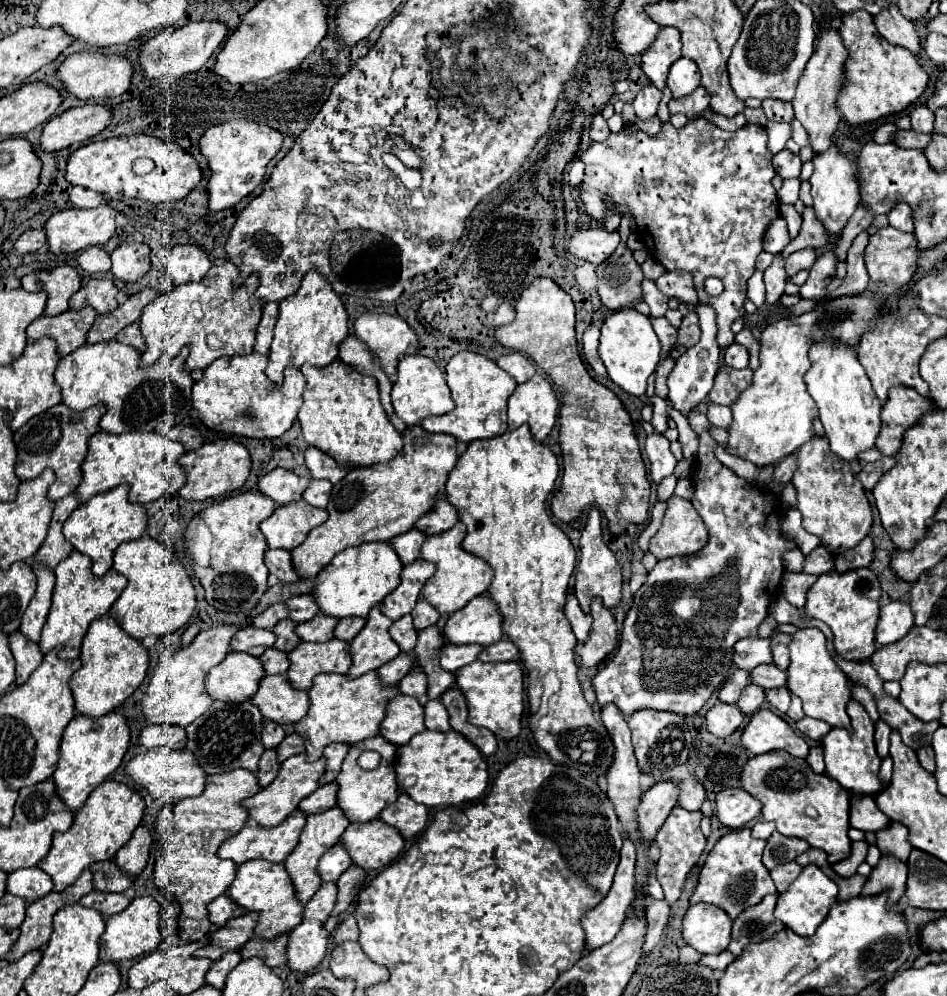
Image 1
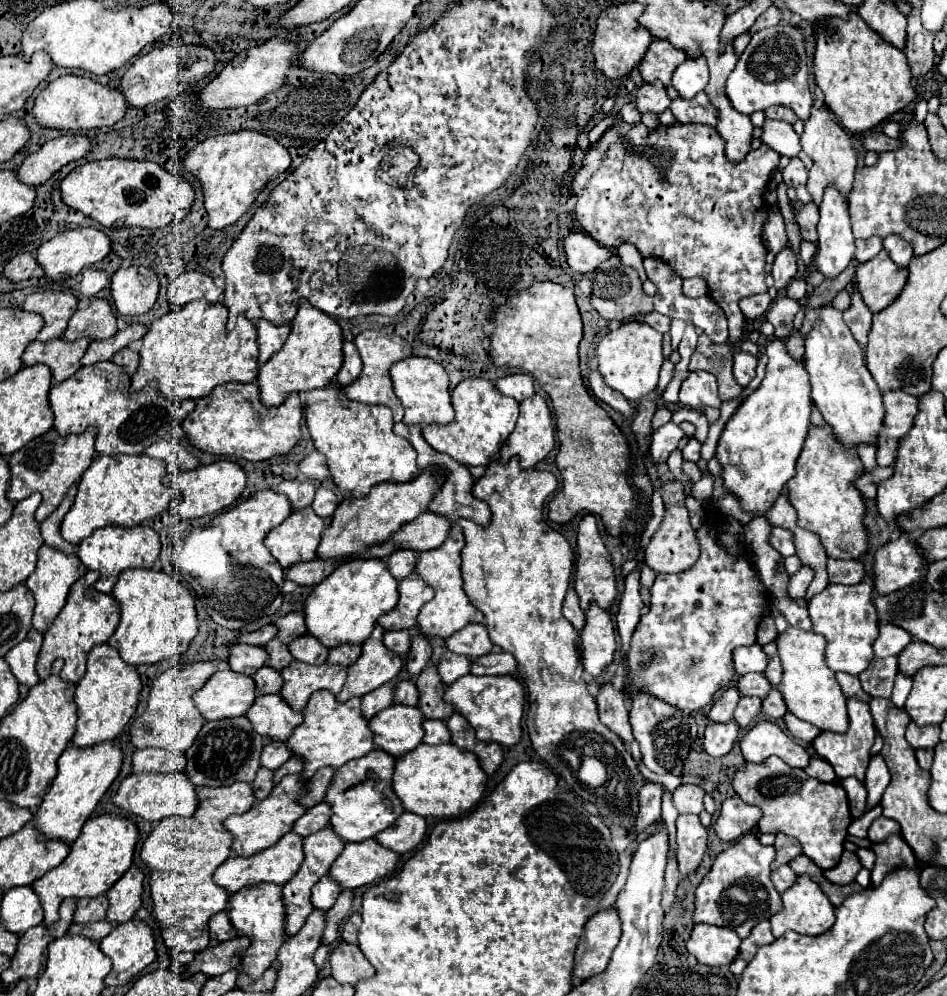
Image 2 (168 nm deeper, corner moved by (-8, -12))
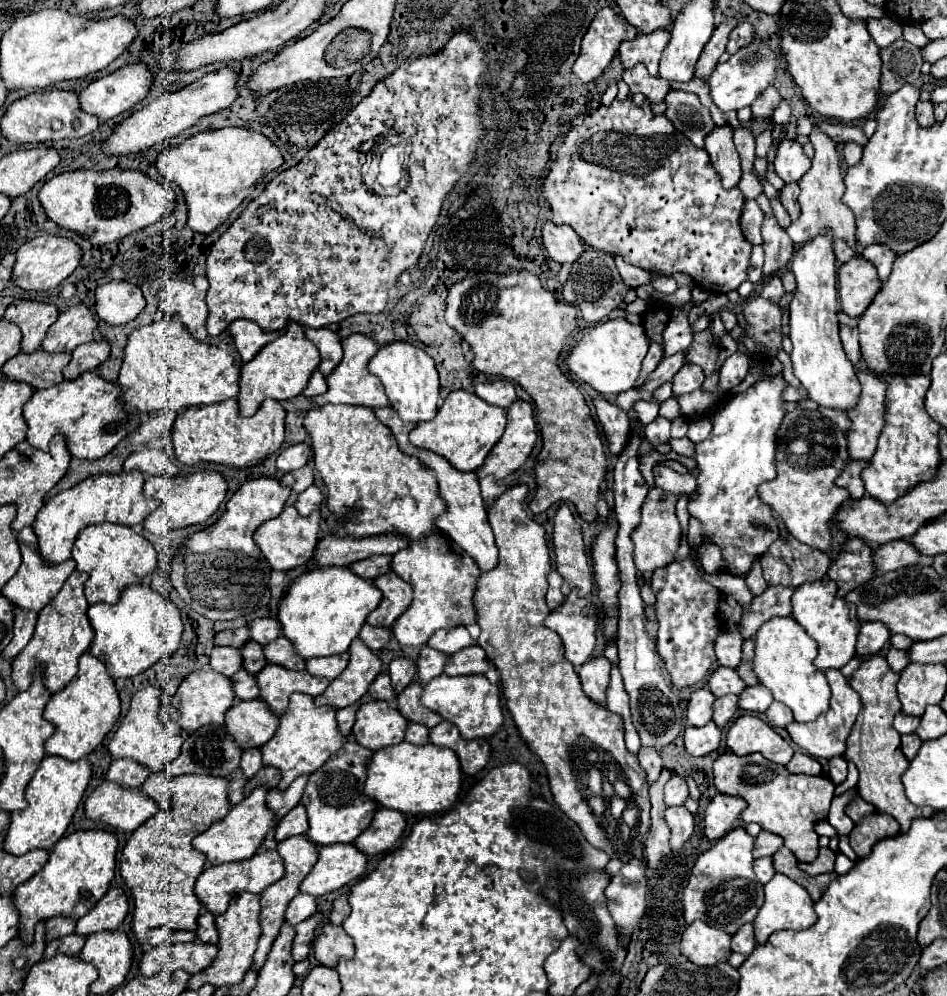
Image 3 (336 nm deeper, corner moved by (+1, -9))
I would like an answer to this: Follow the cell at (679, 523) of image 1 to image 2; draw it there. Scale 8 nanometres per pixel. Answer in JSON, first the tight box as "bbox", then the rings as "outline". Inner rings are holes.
{"bbox":[646,481,700,573],"outline":[[[672,481],[662,487],[662,497],[664,497],[664,507],[666,515],[660,525],[660,529],[652,535],[648,547],[646,547],[646,565],[652,567],[656,573],[680,573],[686,571],[696,563],[700,557],[700,543],[696,539],[696,531],[690,525],[688,511],[684,507],[684,491],[678,481]]]}

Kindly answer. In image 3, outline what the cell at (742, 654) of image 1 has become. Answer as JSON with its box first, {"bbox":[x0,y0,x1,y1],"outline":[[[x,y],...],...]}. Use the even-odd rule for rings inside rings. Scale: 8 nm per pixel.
{"bbox":[715,626,743,668],"outline":[[[723,626],[723,632],[715,638],[715,656],[721,666],[737,668],[741,662],[743,638],[735,626]]]}

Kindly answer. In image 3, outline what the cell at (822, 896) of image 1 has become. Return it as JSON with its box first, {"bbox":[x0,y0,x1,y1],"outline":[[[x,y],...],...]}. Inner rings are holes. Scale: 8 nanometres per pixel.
{"bbox":[753,874,817,944],"outline":[[[775,874],[765,884],[765,902],[759,908],[757,918],[753,920],[757,944],[765,944],[767,938],[777,930],[805,930],[805,928],[811,928],[815,922],[817,922],[817,914],[813,912],[813,900],[809,898],[803,886],[799,886],[795,880],[783,874]]]}

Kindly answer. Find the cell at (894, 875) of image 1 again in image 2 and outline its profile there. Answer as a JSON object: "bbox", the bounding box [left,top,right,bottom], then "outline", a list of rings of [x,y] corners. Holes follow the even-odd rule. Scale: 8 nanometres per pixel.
{"bbox":[870,835,918,885],"outline":[[[892,835],[884,843],[872,843],[870,847],[876,853],[876,865],[872,869],[872,885],[880,885],[888,873],[896,871],[898,867],[914,869],[918,865],[912,849],[900,835]]]}

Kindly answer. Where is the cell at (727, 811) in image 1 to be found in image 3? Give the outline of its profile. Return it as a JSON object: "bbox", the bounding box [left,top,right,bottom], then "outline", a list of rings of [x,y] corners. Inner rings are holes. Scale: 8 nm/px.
{"bbox":[705,794,747,840],"outline":[[[717,794],[707,810],[705,810],[705,836],[709,840],[719,840],[725,836],[731,828],[735,828],[741,812],[747,808],[747,802],[737,796]]]}

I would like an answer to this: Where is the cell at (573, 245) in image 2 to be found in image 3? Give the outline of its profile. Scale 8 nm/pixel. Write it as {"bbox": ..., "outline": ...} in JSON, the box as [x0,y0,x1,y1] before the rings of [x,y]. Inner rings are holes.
{"bbox":[541,222,585,264],"outline":[[[553,222],[543,224],[541,242],[543,242],[547,254],[559,264],[575,262],[585,250],[581,238],[569,226],[557,226]]]}

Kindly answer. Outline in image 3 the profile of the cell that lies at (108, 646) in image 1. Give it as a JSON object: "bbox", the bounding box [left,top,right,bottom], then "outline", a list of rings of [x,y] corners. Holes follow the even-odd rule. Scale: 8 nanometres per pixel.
{"bbox":[43,652,119,762],"outline":[[[85,652],[79,658],[77,676],[61,692],[51,696],[43,716],[55,726],[53,736],[45,742],[45,756],[61,756],[75,762],[93,752],[119,718],[119,694],[105,664]]]}

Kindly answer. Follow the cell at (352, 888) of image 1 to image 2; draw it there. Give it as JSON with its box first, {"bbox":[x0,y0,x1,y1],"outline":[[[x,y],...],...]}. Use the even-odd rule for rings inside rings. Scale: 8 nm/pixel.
{"bbox":[322,891,354,945],"outline":[[[342,891],[334,907],[326,915],[326,931],[322,935],[322,943],[330,945],[338,937],[338,927],[340,923],[352,913],[352,901],[354,901],[354,891]]]}

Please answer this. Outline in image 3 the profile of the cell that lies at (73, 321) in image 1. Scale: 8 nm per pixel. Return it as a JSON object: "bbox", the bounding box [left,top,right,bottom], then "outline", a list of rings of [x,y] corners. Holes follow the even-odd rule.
{"bbox":[3,350,69,390],"outline":[[[37,350],[33,354],[17,354],[7,360],[3,366],[3,374],[15,382],[27,382],[33,390],[51,388],[63,382],[63,368],[69,362],[69,352],[49,354],[45,350]]]}

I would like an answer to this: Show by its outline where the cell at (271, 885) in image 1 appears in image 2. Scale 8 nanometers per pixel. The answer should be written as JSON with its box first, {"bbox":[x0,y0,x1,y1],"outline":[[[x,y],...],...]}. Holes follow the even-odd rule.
{"bbox":[230,883,286,979],"outline":[[[256,883],[252,887],[244,887],[230,895],[230,921],[238,929],[240,935],[248,935],[252,939],[250,947],[242,953],[242,969],[252,979],[262,977],[262,973],[272,967],[278,957],[278,949],[286,941],[286,909],[282,901],[282,887],[272,883]]]}

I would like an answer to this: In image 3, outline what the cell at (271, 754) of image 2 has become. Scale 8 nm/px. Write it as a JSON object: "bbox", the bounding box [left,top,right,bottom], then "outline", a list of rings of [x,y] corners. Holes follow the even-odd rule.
{"bbox":[239,748,261,778],"outline":[[[259,748],[245,750],[241,756],[241,762],[239,762],[239,768],[243,770],[245,778],[253,778],[261,768],[261,750]]]}

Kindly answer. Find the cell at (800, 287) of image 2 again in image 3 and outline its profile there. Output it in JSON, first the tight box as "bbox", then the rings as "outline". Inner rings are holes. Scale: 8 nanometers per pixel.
{"bbox":[759,276,785,302],"outline":[[[771,276],[765,284],[763,284],[763,288],[761,288],[761,292],[759,292],[759,296],[763,296],[765,300],[771,300],[771,302],[779,302],[779,298],[785,294],[785,290],[783,290],[783,284],[781,284],[781,280],[779,280],[779,276]]]}

